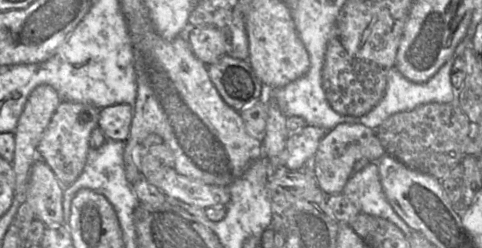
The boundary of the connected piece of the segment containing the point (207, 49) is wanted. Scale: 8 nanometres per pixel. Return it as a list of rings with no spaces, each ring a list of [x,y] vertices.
[[[211,26],[190,27],[185,33],[194,55],[205,65],[211,65],[229,53],[228,37]]]

